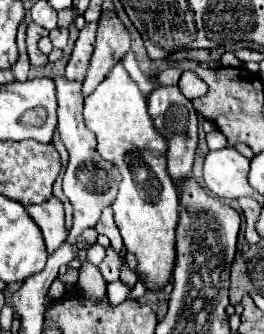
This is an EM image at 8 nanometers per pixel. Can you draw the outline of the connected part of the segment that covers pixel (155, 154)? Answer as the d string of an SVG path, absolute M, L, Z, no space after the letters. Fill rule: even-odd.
M117 63L99 87L85 97L83 115L87 127L97 135L99 155L113 161L123 177L111 209L125 249L135 255L137 275L143 277L147 289L161 291L169 283L175 267L175 227L179 215L179 195L167 173L167 143L153 127L147 113L147 99L121 63Z

